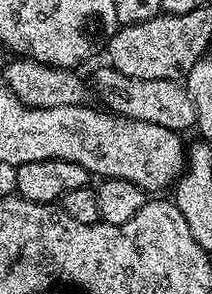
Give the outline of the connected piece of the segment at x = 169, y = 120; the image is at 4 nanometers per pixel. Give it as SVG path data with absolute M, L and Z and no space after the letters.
M107 64L101 65L102 68L96 74L96 86L94 82L94 90L100 93L100 98L105 107L111 113L121 118L133 118L134 120L142 120L146 124L162 124L162 128L170 128L177 132L185 132L184 130L192 130L196 125L196 108L194 100L190 96L187 85L180 80L138 80L138 76L122 76L122 72L118 72L112 66Z

